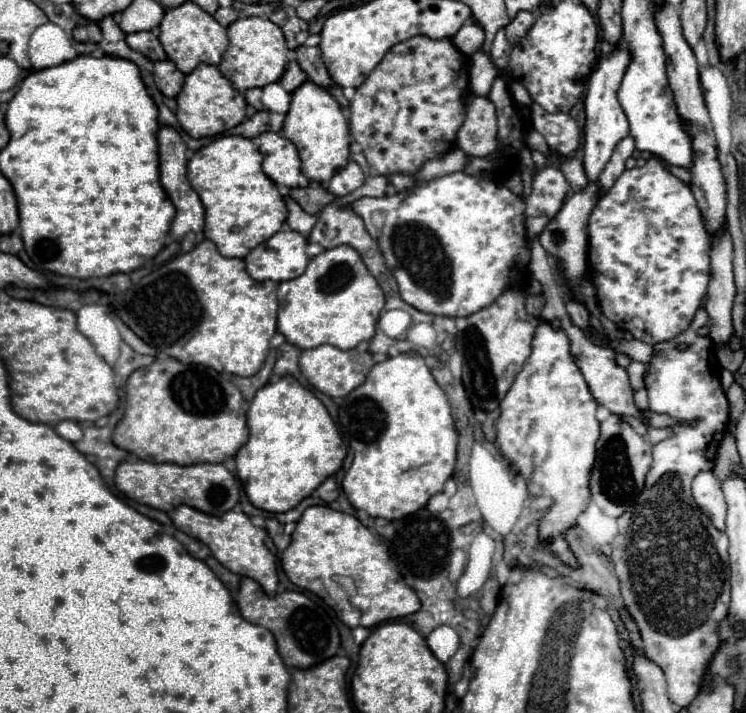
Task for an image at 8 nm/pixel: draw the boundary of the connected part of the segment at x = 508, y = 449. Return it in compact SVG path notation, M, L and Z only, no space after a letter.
M549 323L537 327L533 337L533 351L525 361L521 373L515 377L499 409L501 415L497 419L497 441L495 441L499 453L527 481L529 495L551 499L551 507L543 513L539 521L539 539L545 541L547 549L553 555L557 555L565 565L577 569L579 561L569 547L565 531L569 531L577 523L577 517L587 509L591 499L589 477L591 467L595 467L595 443L599 439L599 421L595 419L597 401L593 399L579 367L575 365L569 353L569 339L561 329L555 331Z

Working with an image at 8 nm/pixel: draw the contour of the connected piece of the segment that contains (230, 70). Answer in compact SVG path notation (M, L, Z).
M241 17L227 27L227 39L229 47L223 55L223 61L219 63L219 71L233 83L237 91L265 87L281 79L289 63L289 49L283 31L275 23L261 17Z

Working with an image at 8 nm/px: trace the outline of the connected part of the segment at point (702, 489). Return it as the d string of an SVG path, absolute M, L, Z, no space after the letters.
M701 471L693 479L693 499L699 505L699 509L711 519L711 523L725 531L725 499L721 491L721 481L715 479L713 471Z

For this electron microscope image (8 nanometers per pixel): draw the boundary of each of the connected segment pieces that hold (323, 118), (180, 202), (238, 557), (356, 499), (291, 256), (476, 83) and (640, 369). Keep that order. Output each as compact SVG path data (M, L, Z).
M305 81L299 89L293 91L293 101L285 115L281 135L295 143L301 159L301 171L309 181L327 183L331 181L331 175L335 175L335 171L343 169L349 163L351 135L341 107L329 95L329 91L317 87L311 81Z
M167 125L159 127L157 143L159 143L161 185L163 185L165 193L169 195L171 203L177 207L177 215L175 215L173 225L171 225L171 237L175 241L181 241L185 237L185 233L195 231L197 233L197 241L201 241L203 239L203 215L205 215L205 209L201 205L199 195L193 191L193 187L187 181L187 147L185 147L181 135L173 127L167 127Z
M183 505L175 509L173 523L183 533L203 541L211 549L213 557L221 565L225 565L229 571L255 579L269 597L275 595L277 591L277 549L271 537L267 535L267 531L261 527L255 527L245 513L227 511L223 515L207 515L207 513L195 511L193 507Z
M413 351L375 363L367 381L343 399L339 423L343 437L349 437L353 449L353 465L345 473L341 488L355 509L363 509L371 517L395 521L423 509L433 495L443 491L447 479L453 475L457 463L457 431L451 407L425 359Z
M279 231L247 257L247 273L255 281L287 281L303 275L309 257L305 255L309 241L297 231Z
M475 51L471 55L471 69L469 69L469 91L471 93L487 95L497 75L499 71L493 67L489 55L485 55L483 51Z
M632 361L626 370L629 375L629 381L632 389L637 391L644 388L646 365L638 361Z

